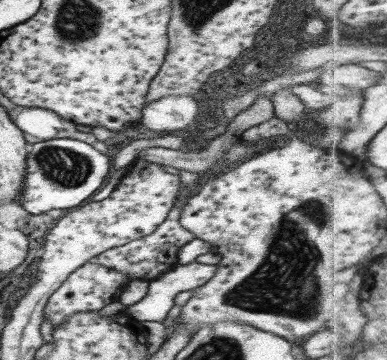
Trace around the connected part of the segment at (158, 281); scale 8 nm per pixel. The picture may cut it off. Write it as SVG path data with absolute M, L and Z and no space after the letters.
M195 261L177 264L171 270L166 270L157 278L148 281L145 296L137 303L126 306L124 313L139 322L162 322L176 294L200 287L215 273L216 265L199 264Z

